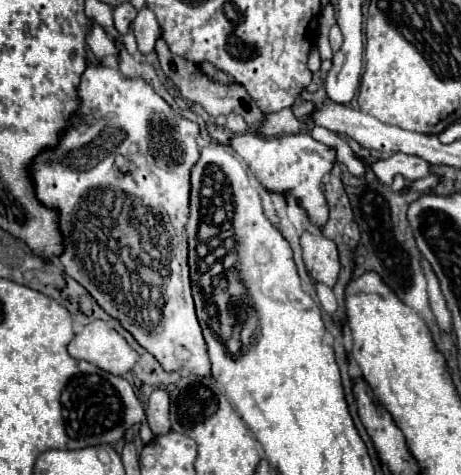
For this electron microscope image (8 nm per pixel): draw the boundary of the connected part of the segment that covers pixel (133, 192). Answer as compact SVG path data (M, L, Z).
M87 64L85 72L81 76L81 84L77 88L77 100L79 100L79 108L75 112L75 118L79 120L79 124L69 124L63 130L63 134L59 136L57 146L41 150L29 166L37 200L45 208L51 208L59 214L57 222L59 222L59 232L63 238L63 254L59 256L59 262L63 264L65 274L71 276L73 280L77 280L111 318L119 320L121 326L133 334L133 338L139 342L139 346L143 346L151 356L155 356L155 360L163 366L163 370L167 370L167 372L187 370L195 376L211 376L211 360L209 360L209 352L207 352L207 342L205 342L201 326L197 322L193 294L191 294L189 264L187 264L187 228L185 228L187 220L189 220L191 168L199 160L199 146L197 146L199 126L187 118L177 116L175 110L145 80L127 78L119 70L107 68L103 64L101 66Z

